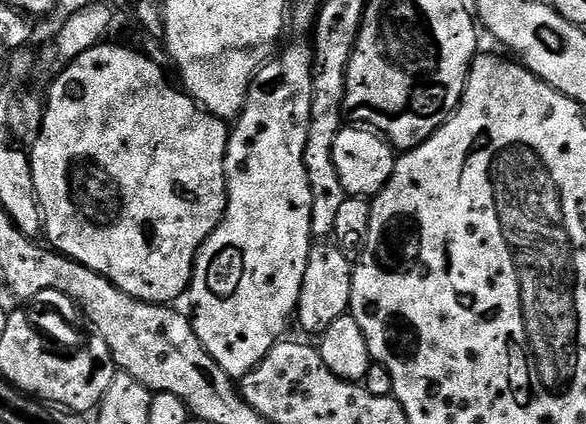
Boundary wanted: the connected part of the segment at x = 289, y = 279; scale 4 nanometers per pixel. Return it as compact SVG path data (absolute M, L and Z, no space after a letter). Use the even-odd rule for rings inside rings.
M291 45L287 53L280 52L278 56L267 62L255 76L250 91L247 93L247 102L243 105L243 112L239 114L230 130L227 139L227 158L225 159L225 171L227 172L227 210L223 213L223 219L217 228L208 236L206 243L199 249L199 254L195 256L195 270L191 272L191 283L189 286L189 298L195 304L195 317L193 324L197 339L209 351L209 355L220 367L228 373L232 379L241 379L249 375L269 355L269 351L274 345L279 344L283 333L287 329L287 320L292 320L299 303L299 292L303 286L303 276L307 270L307 260L313 248L313 238L311 236L311 204L313 195L311 194L311 184L309 175L305 167L305 139L309 131L309 119L311 118L311 96L313 95L313 83L311 82L311 59L312 50L303 45Z

